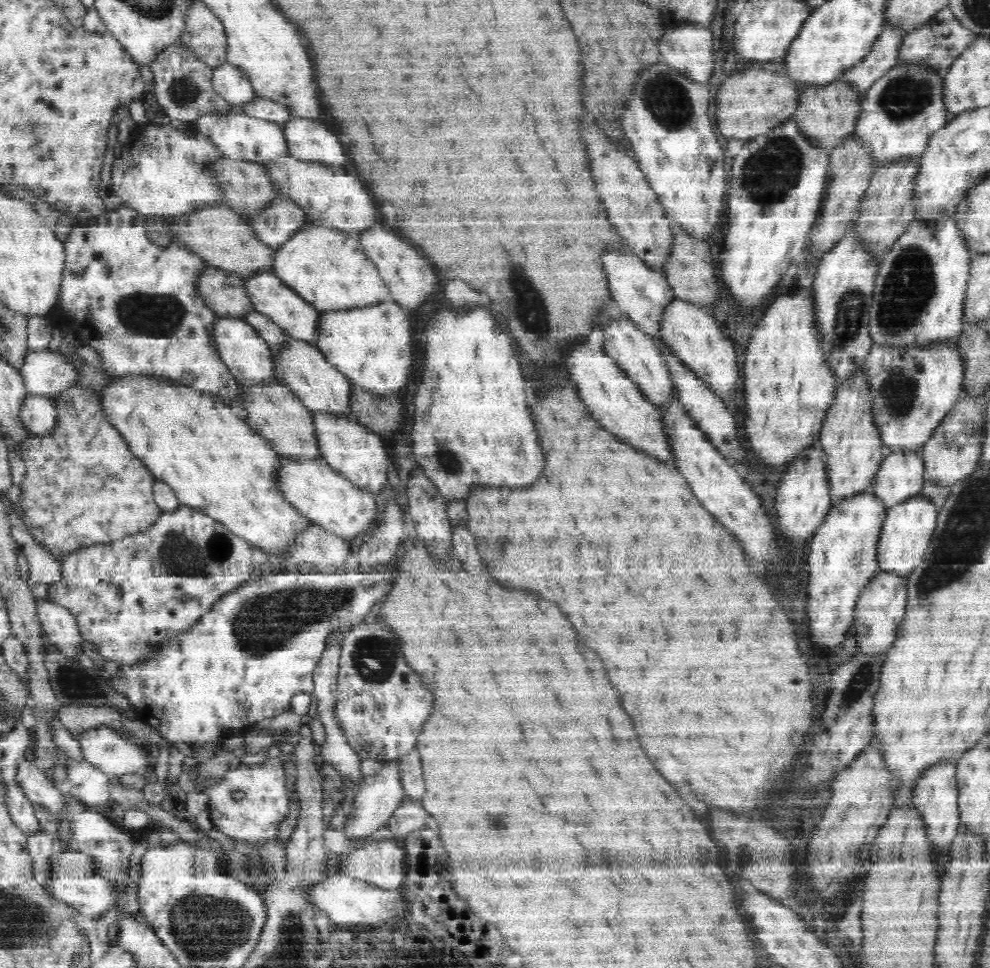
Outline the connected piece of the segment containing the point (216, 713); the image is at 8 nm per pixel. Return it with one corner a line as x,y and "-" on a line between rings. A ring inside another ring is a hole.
395,556
391,561
384,564
381,574
359,571
358,569
346,570
342,573
300,572
298,569
288,566
272,572
272,576
269,574
261,575
259,578
245,582
238,586
237,589
229,591
224,597
220,597
216,604
192,628
181,632
177,637
171,638
158,646
158,652
155,654
155,657
147,663
121,665
118,674
112,678
112,687
125,692
125,695
134,705
138,719
142,720
146,725
154,727
162,738
166,738
171,744
178,741
183,741
188,745
191,742
202,744
209,739
222,744
224,738
242,736
248,728
258,721
269,717
276,717
283,711
290,710
290,700
295,694
301,692
311,694
313,692
314,673
326,649
333,646
333,642
337,640
338,636
342,636
353,626
362,623
364,618
368,616
372,604
378,601
384,601
386,594
394,586
394,580
398,578
398,570
402,570
398,564
400,564
400,561

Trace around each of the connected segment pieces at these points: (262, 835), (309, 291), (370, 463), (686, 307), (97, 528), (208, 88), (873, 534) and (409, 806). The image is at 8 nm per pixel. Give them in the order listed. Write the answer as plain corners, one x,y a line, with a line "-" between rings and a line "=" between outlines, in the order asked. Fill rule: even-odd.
283,764
276,765
238,765
234,770
225,772
216,784
208,785
210,794
209,813
211,821
224,834
235,840
252,844
263,859
263,866
268,880
280,882
286,874
286,849
283,844
274,842
280,822
289,811
289,792
285,784
286,773
-
237,793
241,793
237,797
=
314,224
298,231
294,238
288,240
280,250
274,272
290,288
311,302
320,312
342,311
377,305
386,301
393,301
391,291
384,283
376,264
366,255
366,248
358,237
346,231
319,227
=
320,413
315,414
317,435
320,438
321,453
325,462
356,486
362,487
377,495
388,484
388,470
392,469
392,460
386,450
387,441
373,430
362,426
360,422
351,421
348,417
334,417
=
676,299
665,312
665,342
677,351
686,366
694,368
698,378
707,382
723,401
736,400
743,374
740,374
732,335
724,332
720,322
716,321
711,310
=
77,387
54,396
60,406
60,421
47,435
18,444
17,450
27,467
21,486
20,516
38,544
62,561
78,549
100,542
111,543
133,534
144,533
164,514
154,500
152,474
132,451
125,435
107,417
99,393
=
178,42
164,49
153,62
151,71
155,76
154,93
161,106
161,113
171,119
193,124
199,118
208,115
226,116
238,110
236,104
228,102
214,90
211,81
213,67
206,64
186,43
=
868,482
862,490
855,491
854,494
843,495
836,499
828,508
826,517
822,518
818,528
814,530
811,543
811,550
808,554
808,586
807,586
807,607
804,612
808,612
808,628
812,628
812,638
820,646
834,648
839,646
845,638
845,633
852,623
856,602
863,586
870,582
870,578
880,570
877,561
879,540
882,534
883,524
887,516
887,506
885,499
877,494
876,482
=
404,801
386,822
393,836
403,842
413,832
428,828
428,820
432,818
420,801

